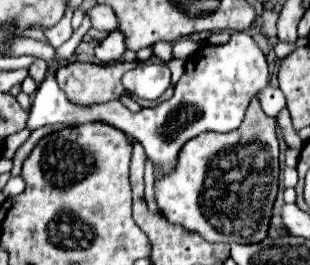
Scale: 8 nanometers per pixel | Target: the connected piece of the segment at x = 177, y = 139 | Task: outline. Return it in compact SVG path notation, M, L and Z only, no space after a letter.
M242 31L242 33L232 33L230 41L224 45L206 43L204 47L200 47L192 57L186 59L186 71L176 83L174 95L168 101L158 103L156 107L142 109L140 113L132 113L120 101L108 101L108 103L90 105L90 107L74 105L60 91L54 79L54 73L50 71L46 73L46 79L36 91L26 129L34 131L38 127L54 125L54 123L82 125L90 121L104 121L124 131L128 137L136 139L138 143L142 143L142 147L146 149L146 155L154 161L154 165L172 169L178 159L178 151L192 137L204 131L226 133L240 127L250 99L266 85L268 85L266 57L262 49L254 43L254 39L246 31Z

